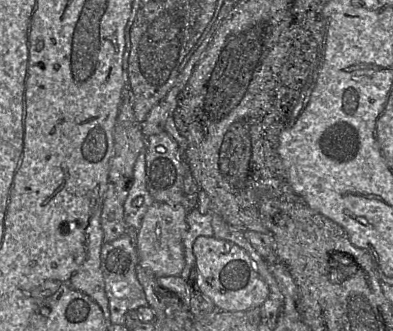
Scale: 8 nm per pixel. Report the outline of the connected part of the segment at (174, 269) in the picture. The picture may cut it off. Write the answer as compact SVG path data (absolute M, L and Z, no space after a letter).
M154 201L142 218L141 226L136 232L138 264L151 270L156 277L180 276L184 269L183 239L188 228L187 212L181 205Z

